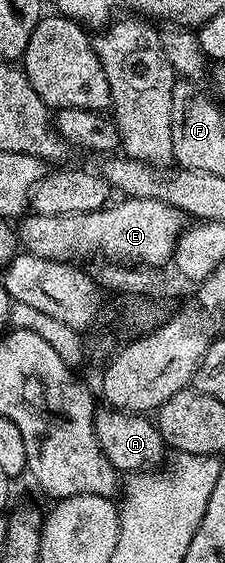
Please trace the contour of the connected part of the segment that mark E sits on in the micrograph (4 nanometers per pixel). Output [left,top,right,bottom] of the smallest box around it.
[17,197,187,267]

